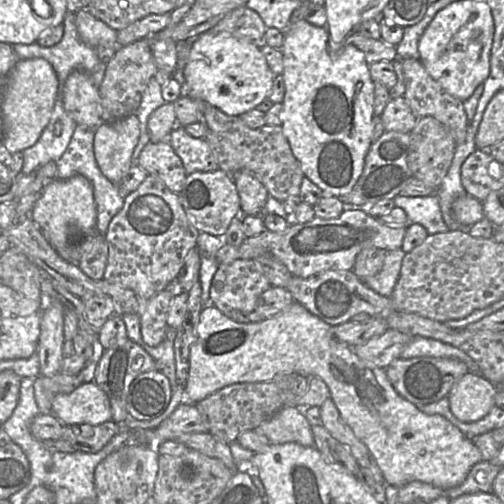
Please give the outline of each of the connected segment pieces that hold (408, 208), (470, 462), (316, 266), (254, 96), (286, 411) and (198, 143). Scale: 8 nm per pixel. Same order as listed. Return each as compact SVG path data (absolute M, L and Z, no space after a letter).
M435 194L429 196L402 196L393 199L396 207L404 210L409 223L422 225L429 235L449 231L441 214L440 203Z
M296 301L276 316L255 323L239 323L215 306L205 307L190 348L189 373L181 404L195 404L235 383L267 382L276 375L289 374L315 376L326 383L343 420L375 458L386 485L401 487L412 481L421 481L441 489L455 488L463 483L473 465L482 460L478 448L457 427L441 415L421 412L396 392L385 369L361 360L351 347L334 337L332 326Z
M366 210L343 211L337 218L314 217L309 222L290 225L280 233L266 229L255 237L245 238L238 247L225 244L217 252L217 261L222 265L239 259L267 257L281 262L293 276L306 279L326 270L352 270L356 256L366 247L384 251L401 248L405 231L404 226L381 223Z
M228 32L202 33L195 40L184 68L181 96L206 101L229 116L256 108L269 97L275 76L260 49Z
M282 407L254 431L265 436L272 445L293 442L305 447L315 447L311 425L296 407Z
M176 125L167 141L182 160L187 175L219 169L216 157L207 140L192 137L184 127Z

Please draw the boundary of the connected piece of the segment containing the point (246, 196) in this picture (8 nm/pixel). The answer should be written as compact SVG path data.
M248 169L232 174L240 199L240 208L244 215L263 216L269 197L268 190L257 176Z

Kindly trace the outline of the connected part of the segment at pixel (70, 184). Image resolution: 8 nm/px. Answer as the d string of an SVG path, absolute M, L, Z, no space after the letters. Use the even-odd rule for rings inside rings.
M83 175L47 181L32 209L31 218L58 254L64 260L74 263L77 260L77 239L96 231L97 210L91 182Z

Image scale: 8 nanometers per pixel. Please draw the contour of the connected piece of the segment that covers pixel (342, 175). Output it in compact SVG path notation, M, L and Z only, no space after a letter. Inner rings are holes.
M302 19L284 32L284 42L279 50L283 56L285 95L281 110L282 131L294 156L309 180L326 196L342 197L348 194L364 168L365 157L372 145L374 115L374 82L361 50L352 44L345 47L331 43L325 27L318 27Z

